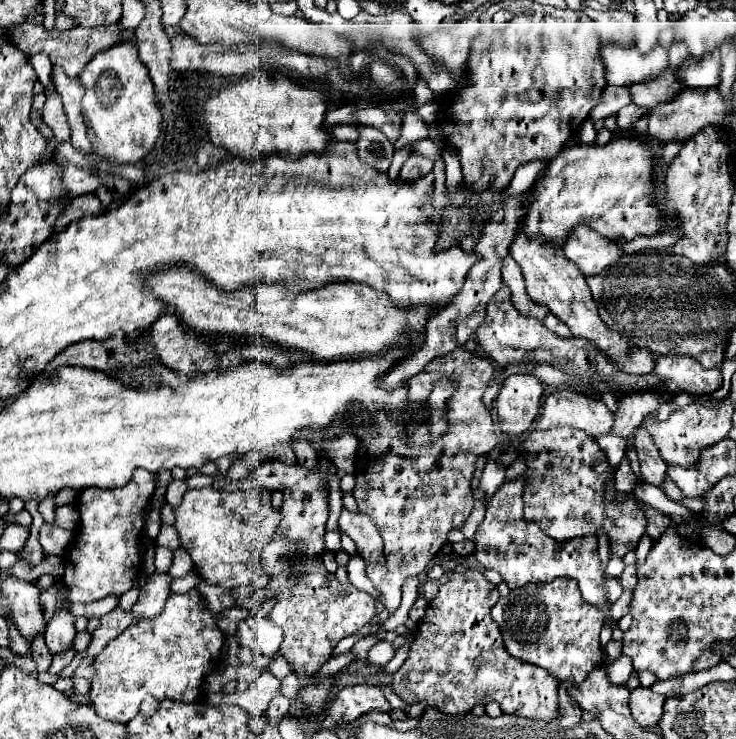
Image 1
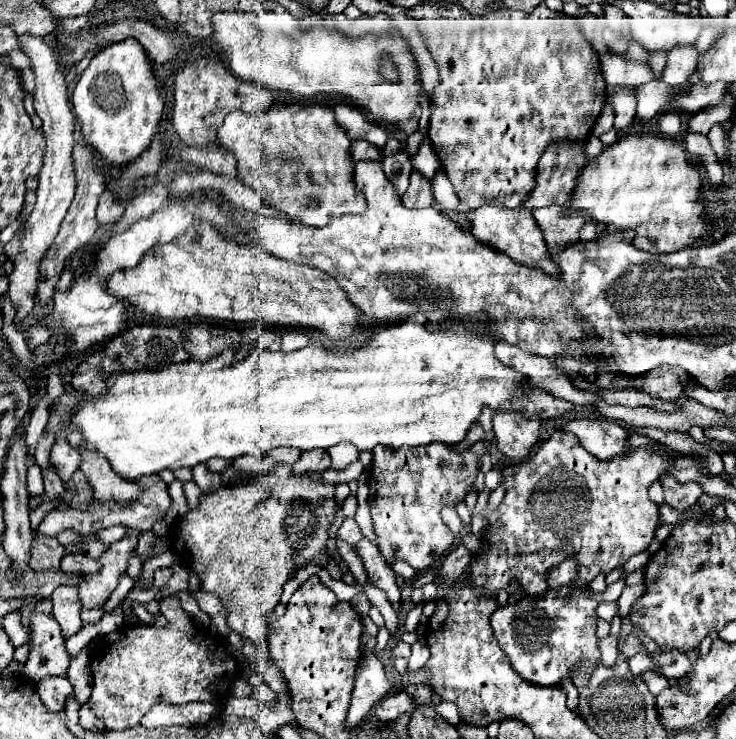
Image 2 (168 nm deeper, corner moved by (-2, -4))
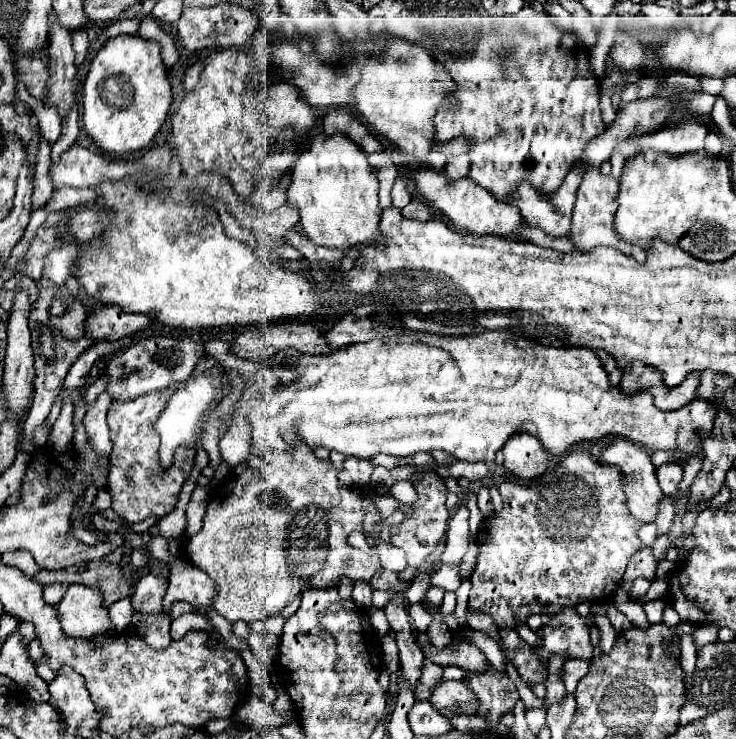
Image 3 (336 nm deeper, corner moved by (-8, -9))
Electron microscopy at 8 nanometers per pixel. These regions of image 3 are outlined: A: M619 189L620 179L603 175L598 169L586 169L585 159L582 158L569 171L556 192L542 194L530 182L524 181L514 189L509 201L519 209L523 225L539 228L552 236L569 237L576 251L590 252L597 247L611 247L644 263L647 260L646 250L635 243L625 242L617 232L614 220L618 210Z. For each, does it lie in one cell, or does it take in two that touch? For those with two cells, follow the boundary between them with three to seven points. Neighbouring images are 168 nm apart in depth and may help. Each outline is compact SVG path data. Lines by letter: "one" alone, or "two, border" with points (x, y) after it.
A: two, border (586, 169), (576, 190), (567, 232), (568, 236)

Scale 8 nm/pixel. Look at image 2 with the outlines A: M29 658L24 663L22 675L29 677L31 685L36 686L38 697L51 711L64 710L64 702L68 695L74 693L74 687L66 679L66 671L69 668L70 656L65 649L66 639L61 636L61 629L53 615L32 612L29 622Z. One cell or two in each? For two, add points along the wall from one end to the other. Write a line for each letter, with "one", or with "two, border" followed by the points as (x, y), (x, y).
A: two, border (65, 677), (48, 675), (34, 684)

